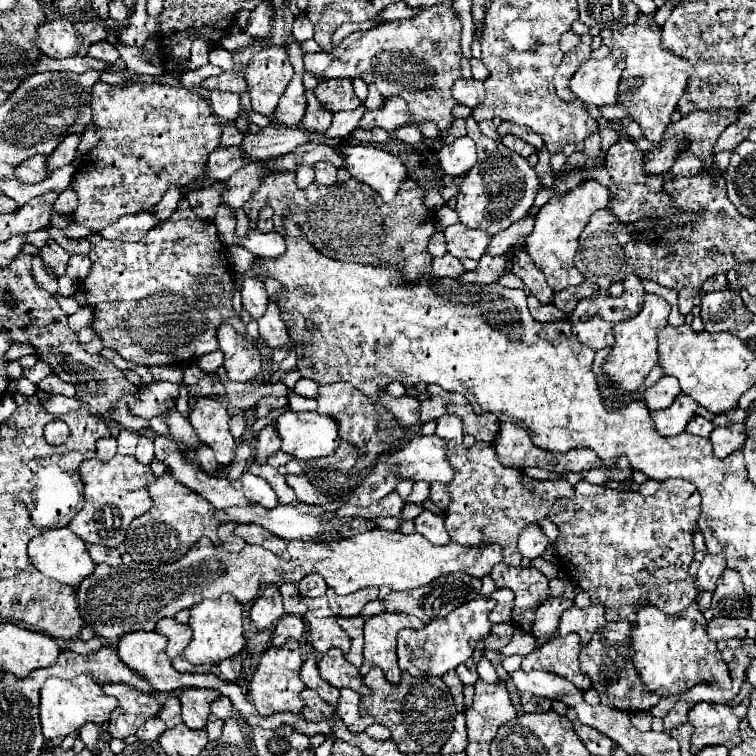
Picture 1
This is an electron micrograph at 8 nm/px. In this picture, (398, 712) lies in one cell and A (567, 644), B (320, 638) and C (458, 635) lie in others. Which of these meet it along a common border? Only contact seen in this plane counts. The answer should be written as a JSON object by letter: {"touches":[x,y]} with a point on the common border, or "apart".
{"A":"apart","B":"apart","C":{"touches":[421,677]}}

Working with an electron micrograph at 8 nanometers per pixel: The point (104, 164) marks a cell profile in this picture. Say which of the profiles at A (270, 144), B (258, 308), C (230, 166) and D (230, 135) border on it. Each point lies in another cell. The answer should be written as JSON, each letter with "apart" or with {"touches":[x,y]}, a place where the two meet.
{"A":"apart","B":"apart","C":{"touches":[207,160]},"D":{"touches":[220,133]}}

